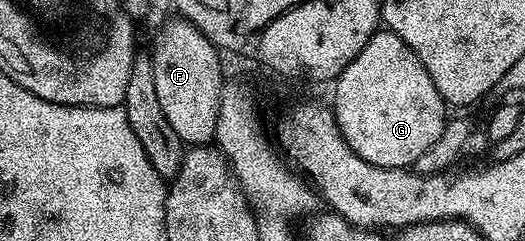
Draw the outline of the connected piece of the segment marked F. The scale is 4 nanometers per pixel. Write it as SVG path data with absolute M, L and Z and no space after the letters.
M173 16L170 22L162 24L161 31L154 36L151 57L155 92L159 96L163 116L167 116L171 128L175 128L175 136L179 136L189 148L212 143L216 136L216 117L219 116L223 89L222 55L213 41L184 18Z

